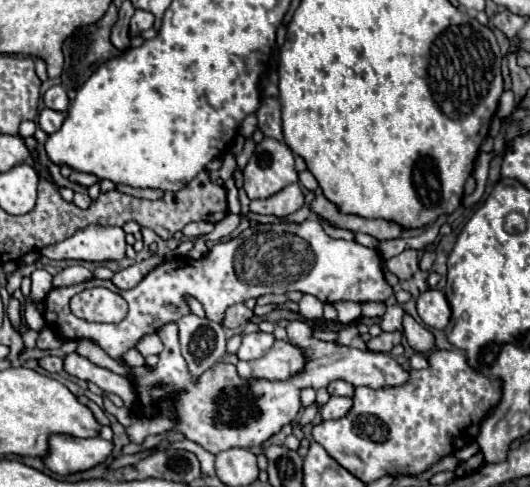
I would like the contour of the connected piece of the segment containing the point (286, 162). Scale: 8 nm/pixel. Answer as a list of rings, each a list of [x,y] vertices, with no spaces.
[[[264,139],[244,167],[244,191],[250,199],[268,199],[290,183],[298,181],[294,153],[276,139]]]

